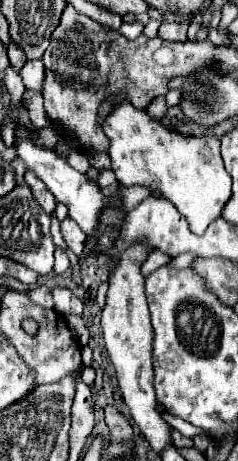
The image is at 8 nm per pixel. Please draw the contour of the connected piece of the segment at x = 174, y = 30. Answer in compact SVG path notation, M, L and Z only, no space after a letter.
M182 20L182 22L172 22L172 24L162 24L160 26L160 30L158 30L158 34L160 34L160 38L164 38L164 40L172 40L172 42L186 42L188 40L188 24L190 22L186 22L186 20Z

